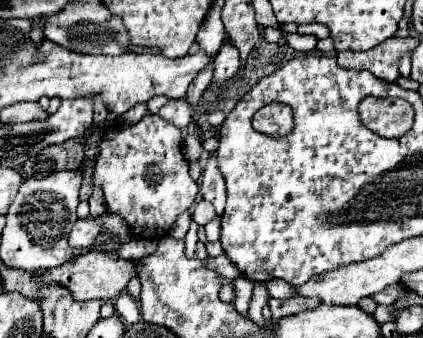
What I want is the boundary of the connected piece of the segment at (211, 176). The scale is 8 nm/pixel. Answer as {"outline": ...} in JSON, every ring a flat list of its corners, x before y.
{"outline":[[215,153,209,155,207,167,205,167,203,175,201,175,201,197,215,205,215,213,217,215,223,213,227,191,225,191,225,181,223,181,223,177,219,173,219,167,217,167]]}

